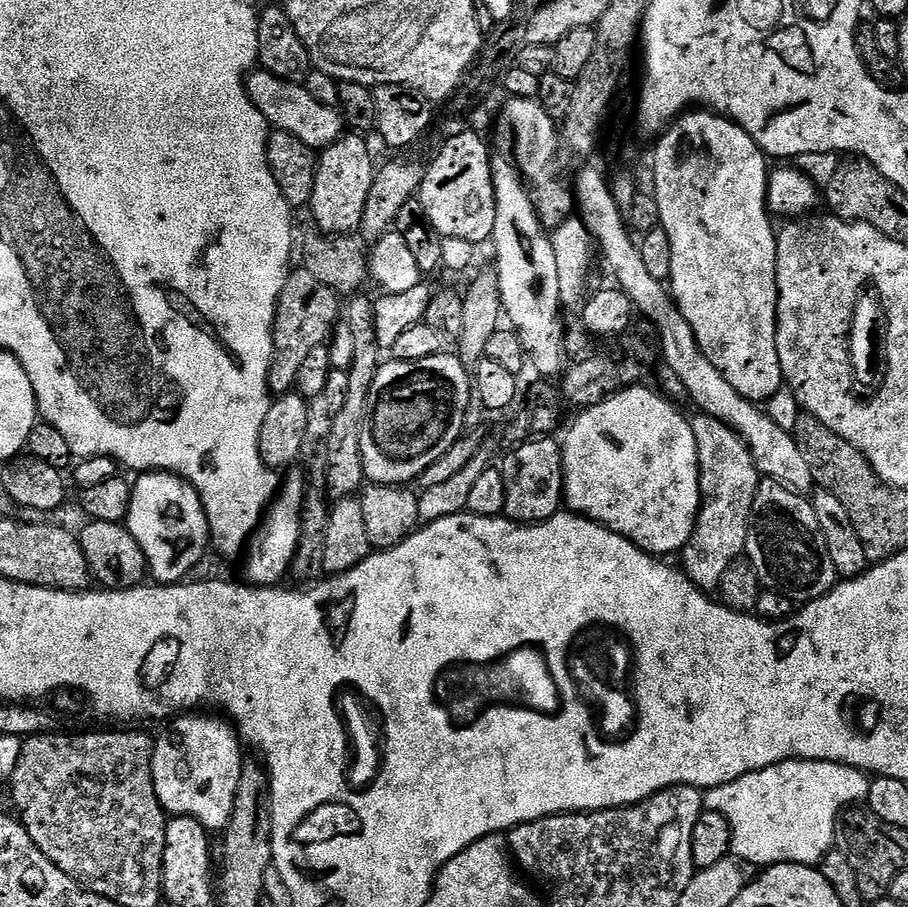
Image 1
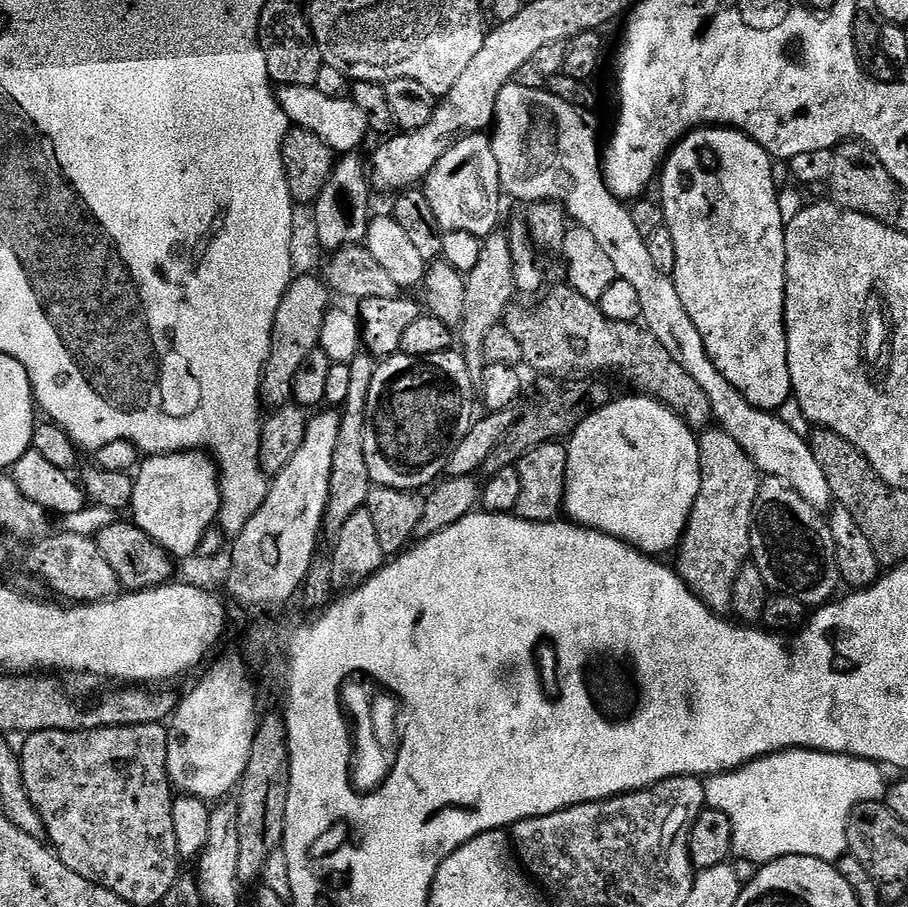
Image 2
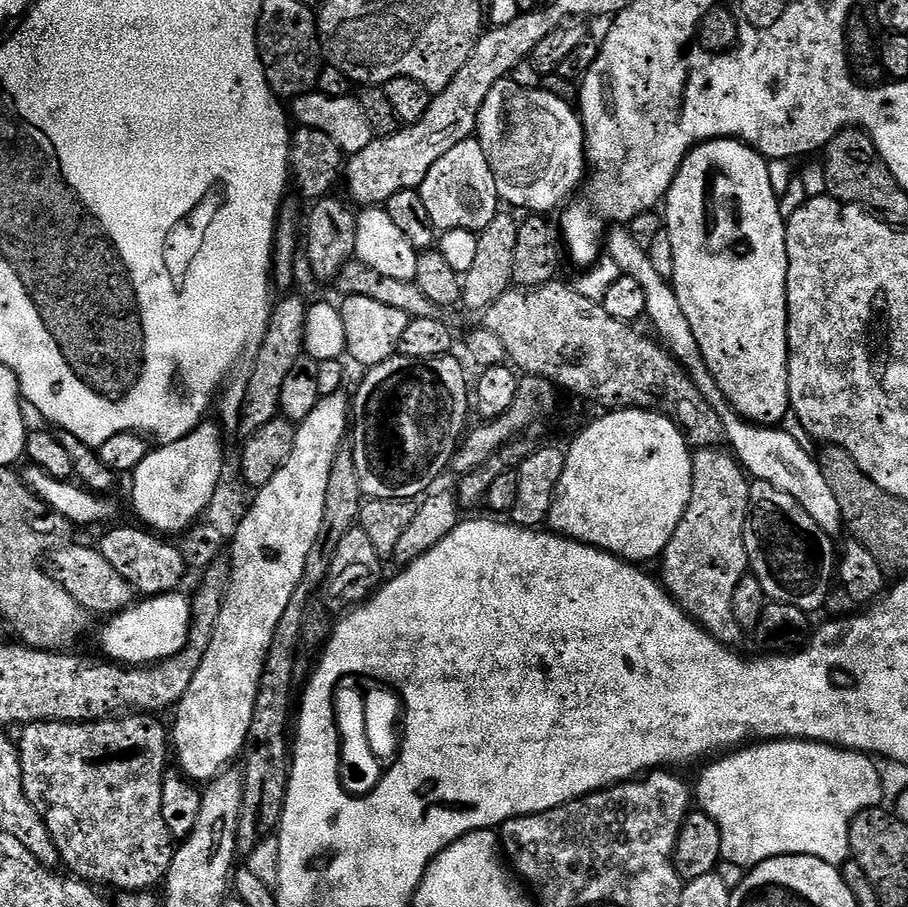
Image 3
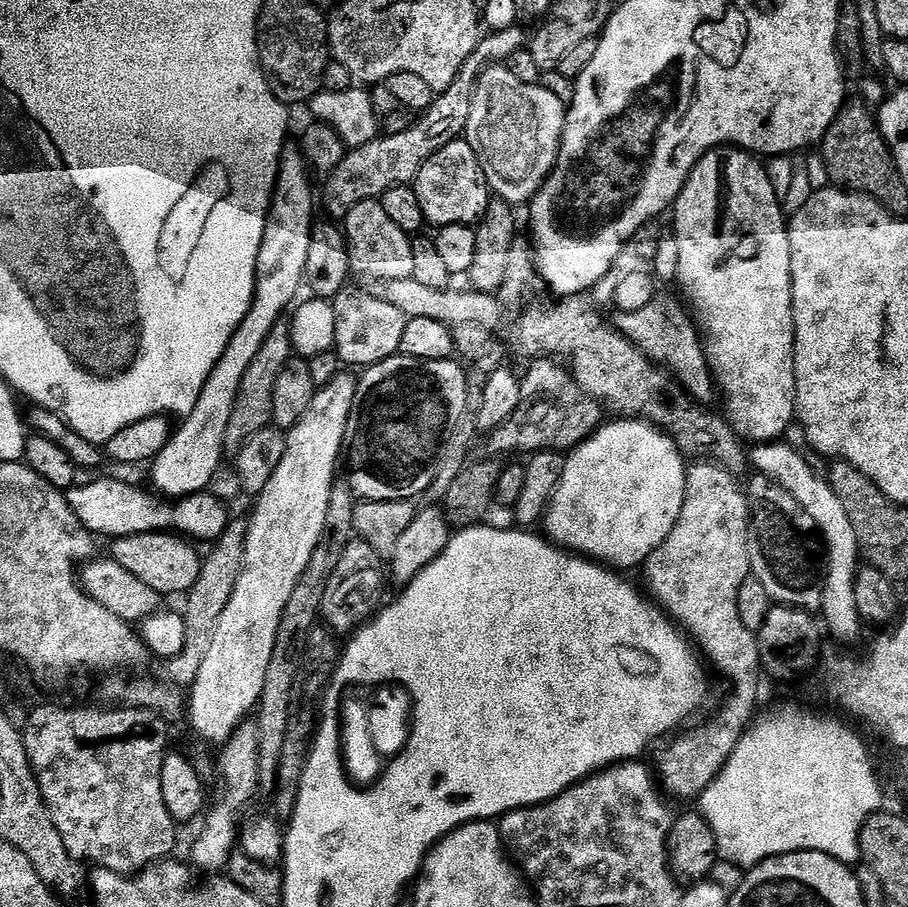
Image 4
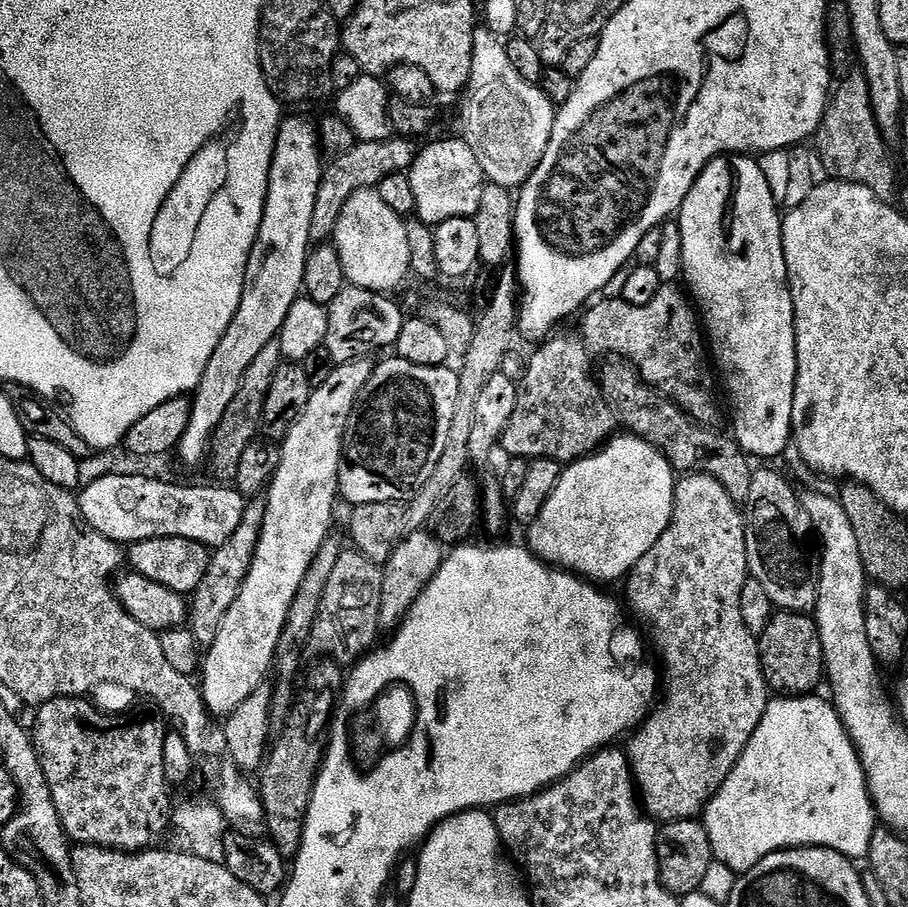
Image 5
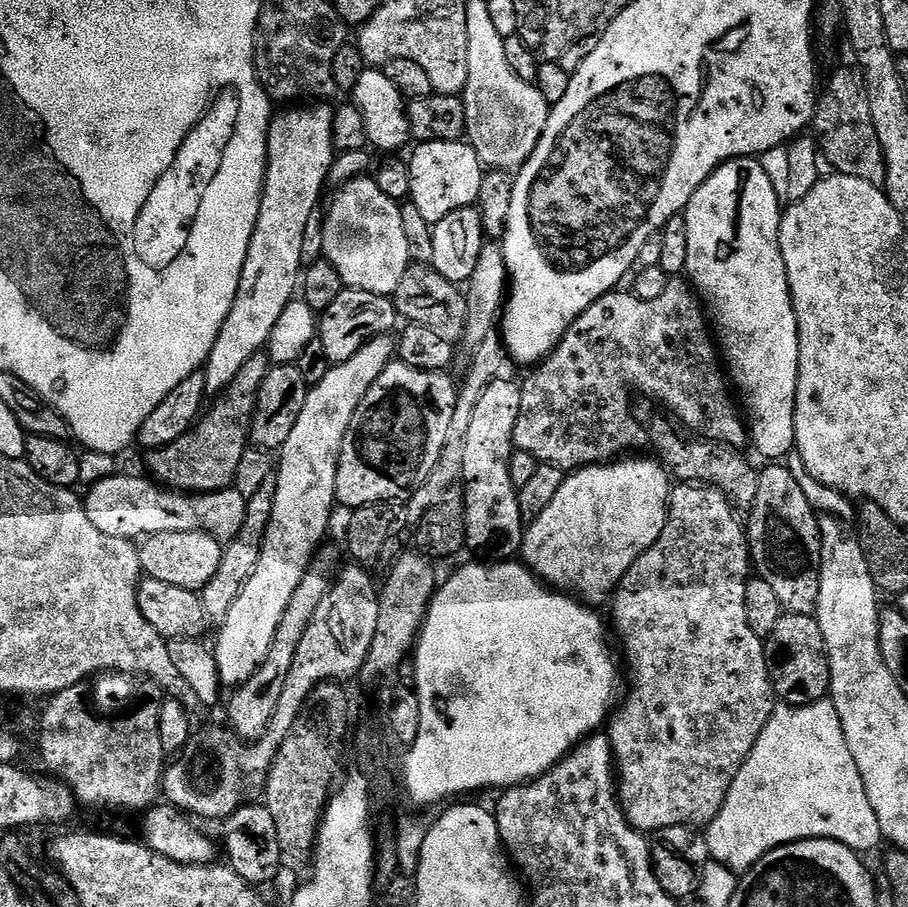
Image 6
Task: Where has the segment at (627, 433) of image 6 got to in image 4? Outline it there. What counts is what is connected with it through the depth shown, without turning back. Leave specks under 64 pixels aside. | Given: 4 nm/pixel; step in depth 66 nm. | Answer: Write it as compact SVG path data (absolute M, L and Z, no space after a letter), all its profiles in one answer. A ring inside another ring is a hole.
M663 296L651 300L646 306L642 306L642 310L617 311L614 327L633 346L642 350L642 354L651 356L652 361L663 368L693 400L705 406L711 405L712 388L714 392L712 370L708 367L708 359L704 356L704 345L700 343L700 334L696 330L689 309L679 299L676 301ZM536 358L531 363L520 376L518 410L514 410L502 426L487 433L488 448L493 457L503 452L531 454L553 451L564 454L595 434L602 423L599 402L578 387L576 379L563 363L552 358Z

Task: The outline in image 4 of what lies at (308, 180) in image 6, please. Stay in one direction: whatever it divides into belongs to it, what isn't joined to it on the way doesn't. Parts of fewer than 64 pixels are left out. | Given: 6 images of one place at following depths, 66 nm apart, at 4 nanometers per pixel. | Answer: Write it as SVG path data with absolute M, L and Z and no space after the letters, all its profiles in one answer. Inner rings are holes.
M285 147L280 156L276 188L272 192L272 209L268 212L262 246L258 250L256 293L252 305L246 318L242 318L238 330L230 338L222 358L218 358L210 378L206 378L206 386L202 386L198 402L194 402L194 410L190 410L190 414L179 421L180 428L178 424L162 454L151 461L150 482L152 478L152 484L157 489L152 488L161 497L192 496L203 493L209 487L215 472L222 466L223 460L220 459L225 459L226 456L224 435L226 426L230 426L230 414L234 414L234 402L238 398L242 378L246 378L246 370L250 370L250 362L254 362L258 350L262 350L262 342L266 342L270 330L281 323L283 316L280 315L293 307L300 288L302 292L306 257L314 227L312 188L308 185L308 176L310 177L310 172L299 147Z

